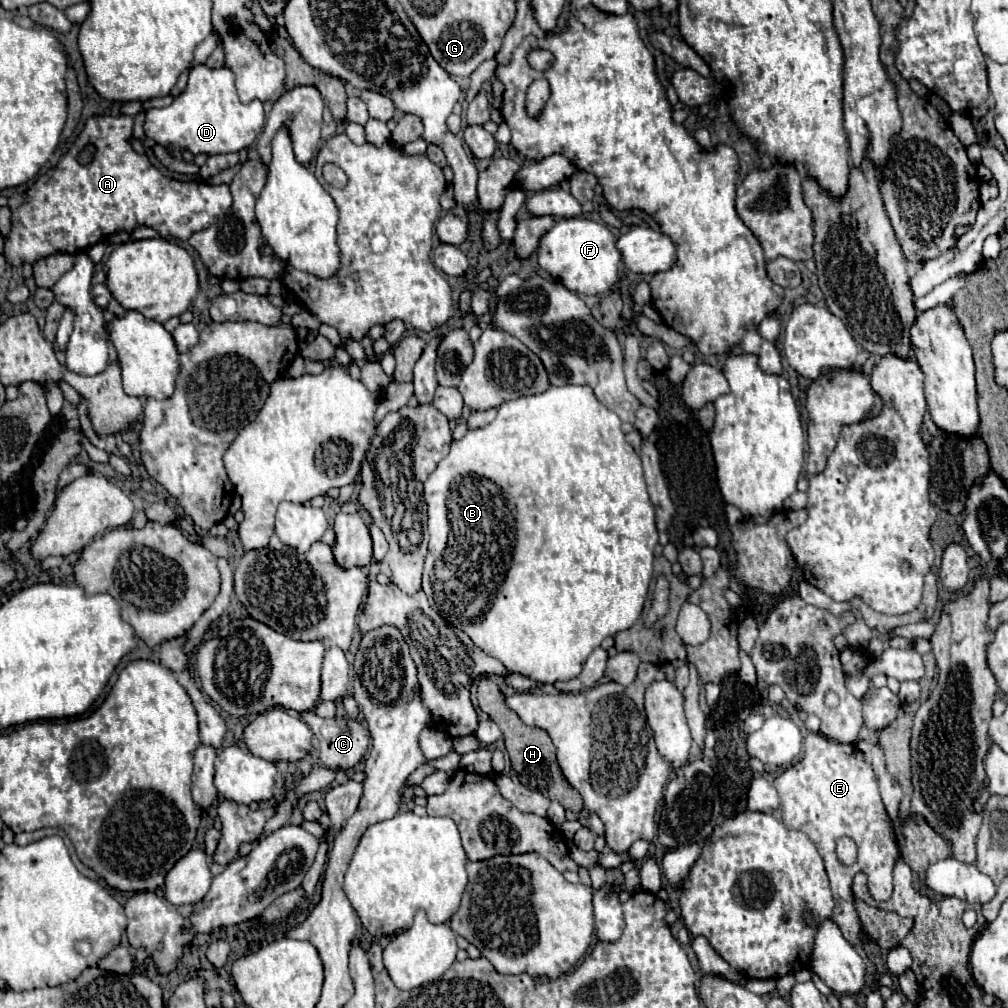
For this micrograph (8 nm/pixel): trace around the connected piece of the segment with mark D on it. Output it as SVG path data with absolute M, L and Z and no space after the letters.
M192 66L188 88L170 106L150 108L144 118L144 132L168 150L190 150L192 154L228 154L248 148L262 132L264 106L260 100L242 104L234 86L234 72L228 66Z

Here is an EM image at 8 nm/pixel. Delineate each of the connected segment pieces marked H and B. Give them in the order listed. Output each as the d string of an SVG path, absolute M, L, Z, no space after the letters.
M482 678L478 682L478 692L476 692L476 698L478 698L478 706L500 726L502 734L504 734L504 742L506 742L506 750L508 750L508 756L510 756L510 762L512 762L512 768L514 772L518 774L518 780L530 788L530 790L536 790L540 794L544 794L546 798L550 800L558 800L566 810L572 810L574 814L578 814L582 810L582 796L580 792L576 792L568 780L564 778L558 762L556 762L556 750L554 750L554 744L548 736L546 730L542 728L532 728L532 726L526 726L516 712L512 712L506 702L504 702L504 694L500 692L498 684L494 684L492 680L488 678Z
M550 386L542 394L504 402L498 408L494 422L484 428L470 430L462 440L452 440L448 456L438 462L436 470L424 482L424 500L428 504L426 524L430 540L422 576L422 590L426 592L436 612L440 612L444 620L448 620L448 624L466 632L482 652L500 660L514 674L528 676L542 684L572 680L580 674L580 668L588 654L598 648L606 636L628 630L640 618L652 578L652 552L658 542L658 530L640 458L626 442L620 426L620 418L594 396L590 386Z

